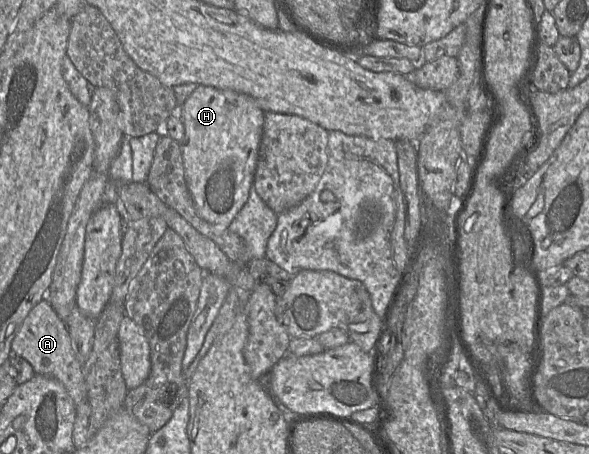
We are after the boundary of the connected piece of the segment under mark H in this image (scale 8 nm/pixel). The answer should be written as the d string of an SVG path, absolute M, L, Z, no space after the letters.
M198 85L181 108L177 109L177 113L185 128L184 141L181 143L185 180L197 212L208 223L229 228L247 202L253 186L265 112L246 94Z

